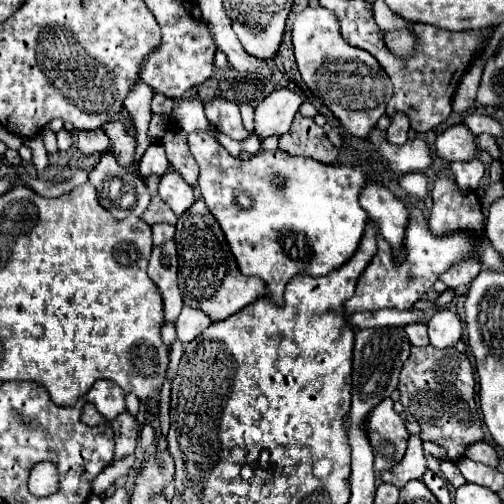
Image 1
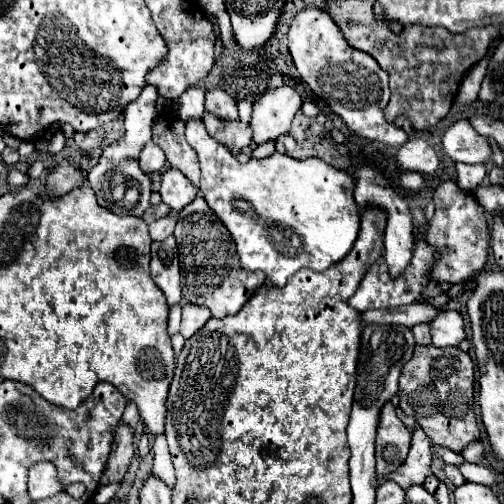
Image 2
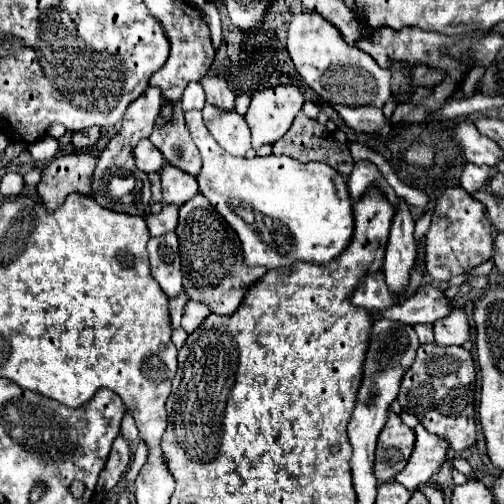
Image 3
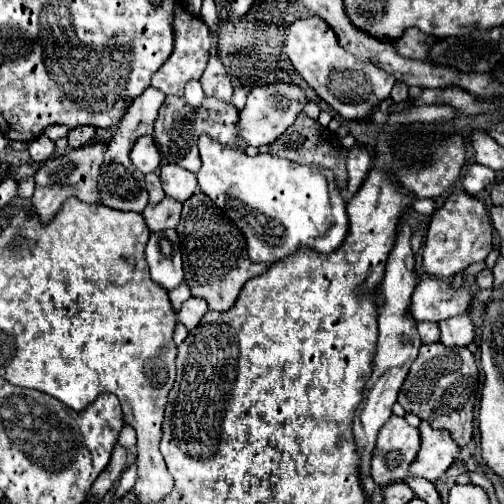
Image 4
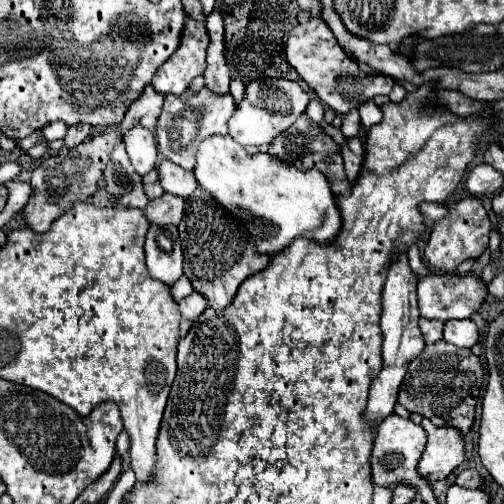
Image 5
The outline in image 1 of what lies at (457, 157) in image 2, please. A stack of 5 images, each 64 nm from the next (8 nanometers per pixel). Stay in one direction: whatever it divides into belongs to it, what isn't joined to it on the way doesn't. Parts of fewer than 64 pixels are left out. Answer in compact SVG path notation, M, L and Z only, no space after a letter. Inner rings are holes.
M456 124L452 128L446 128L442 134L438 134L434 148L436 148L436 154L448 162L470 160L476 156L474 134L464 124Z

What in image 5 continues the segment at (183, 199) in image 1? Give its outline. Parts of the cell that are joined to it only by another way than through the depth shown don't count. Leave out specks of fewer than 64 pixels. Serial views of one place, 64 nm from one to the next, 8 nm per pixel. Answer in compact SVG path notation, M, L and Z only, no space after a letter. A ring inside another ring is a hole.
M162 160L158 166L158 176L160 176L160 184L164 188L164 192L180 196L180 198L188 198L192 196L192 192L196 190L198 182L194 178L192 172L172 164L170 160Z

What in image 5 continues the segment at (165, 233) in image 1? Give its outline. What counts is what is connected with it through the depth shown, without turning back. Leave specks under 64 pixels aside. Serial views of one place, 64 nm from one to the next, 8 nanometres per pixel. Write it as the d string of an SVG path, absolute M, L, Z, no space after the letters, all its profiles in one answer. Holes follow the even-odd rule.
M164 194L162 198L150 200L148 208L144 210L146 218L150 224L156 226L178 226L182 220L182 212L184 212L184 200L172 194Z

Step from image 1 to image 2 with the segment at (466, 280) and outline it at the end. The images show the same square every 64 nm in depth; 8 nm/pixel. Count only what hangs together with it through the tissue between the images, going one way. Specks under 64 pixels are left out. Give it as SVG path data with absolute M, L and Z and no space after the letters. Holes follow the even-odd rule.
M452 180L438 184L438 188L434 190L434 204L436 212L428 222L426 238L432 246L434 244L438 246L440 260L434 266L432 278L436 282L446 282L446 284L466 282L474 272L484 268L488 258L488 246L490 246L488 214L472 196L472 192L464 192Z

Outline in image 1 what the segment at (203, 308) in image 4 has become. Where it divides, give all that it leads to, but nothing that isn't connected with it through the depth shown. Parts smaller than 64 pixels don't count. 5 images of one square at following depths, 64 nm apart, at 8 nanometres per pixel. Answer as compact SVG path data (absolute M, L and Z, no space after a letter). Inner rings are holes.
M182 308L180 318L176 320L176 332L178 332L178 340L182 344L190 344L196 336L200 336L200 332L204 332L208 326L212 324L212 320L208 320L208 316L200 310Z

